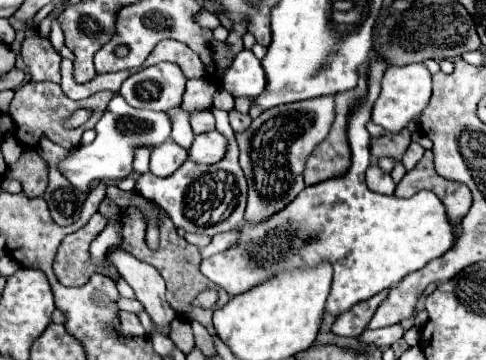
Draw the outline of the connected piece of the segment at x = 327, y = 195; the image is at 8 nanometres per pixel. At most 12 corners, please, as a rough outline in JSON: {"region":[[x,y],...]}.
{"region":[[388,62],[348,114],[346,174],[306,186],[202,260],[238,296],[330,262],[338,316],[456,242],[444,204],[370,192],[366,130]]}

